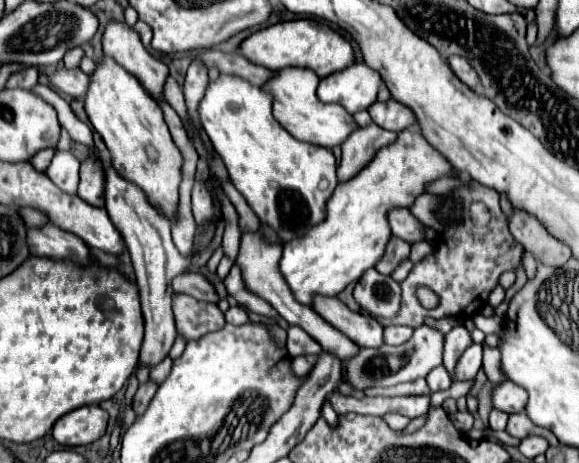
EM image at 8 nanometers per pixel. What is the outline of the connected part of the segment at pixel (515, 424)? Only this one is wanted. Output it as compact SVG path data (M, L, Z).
M520 412L520 414L510 414L506 432L508 432L510 436L514 436L514 438L520 438L520 440L526 438L526 436L542 436L542 438L546 438L546 440L550 442L550 446L558 446L556 436L554 436L550 430L546 430L546 428L534 426L524 412Z

